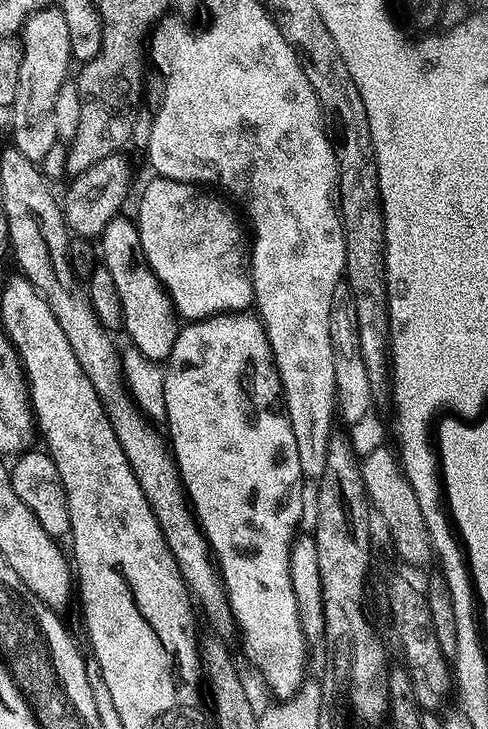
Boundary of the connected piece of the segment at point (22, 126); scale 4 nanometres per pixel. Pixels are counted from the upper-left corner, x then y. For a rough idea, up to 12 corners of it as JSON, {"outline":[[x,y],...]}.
{"outline":[[59,6],[22,29],[10,109],[14,147],[41,162],[57,142],[54,94],[69,79]]}

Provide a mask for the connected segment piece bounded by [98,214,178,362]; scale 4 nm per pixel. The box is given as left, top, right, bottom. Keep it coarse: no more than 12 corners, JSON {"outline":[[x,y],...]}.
{"outline":[[117,214],[98,256],[121,299],[123,335],[167,361],[178,317],[143,259],[140,231]]}

